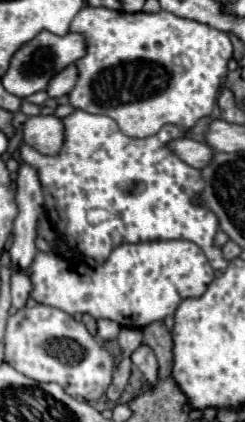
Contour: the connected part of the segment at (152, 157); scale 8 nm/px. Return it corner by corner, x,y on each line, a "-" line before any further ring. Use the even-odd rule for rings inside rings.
76,110
62,122
66,128
66,140
58,156
34,154
34,148
28,144
20,146
20,156
38,170
46,198
46,214
50,216
56,234
68,246
72,238
72,248
94,258
96,264
104,264
110,252
124,242
190,240
202,248
214,270
224,270
228,266
222,248
214,244
220,222
216,214
200,202
204,192
200,170
182,162
168,148
172,140
186,136
186,132
204,136
212,122
210,116
198,120
188,130
176,124
166,124
158,134
142,140
122,134
110,116
84,110
-
94,208
110,214
106,214
106,220
92,224
86,220
86,214

